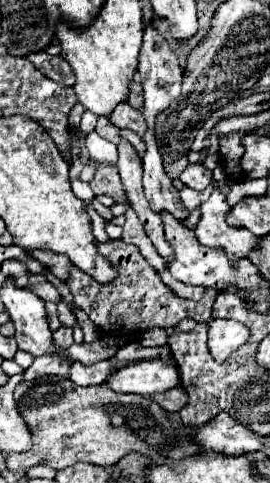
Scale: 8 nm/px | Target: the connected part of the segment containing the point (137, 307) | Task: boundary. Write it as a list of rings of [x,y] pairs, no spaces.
[[[123,245],[121,247],[121,261],[117,265],[119,277],[117,281],[109,285],[101,285],[93,281],[93,277],[85,275],[77,267],[71,271],[71,279],[67,281],[71,293],[73,293],[73,303],[83,309],[91,321],[107,335],[111,337],[121,337],[121,339],[131,339],[135,335],[145,333],[151,327],[163,327],[163,329],[173,329],[181,319],[193,319],[197,323],[209,323],[211,321],[211,307],[217,297],[217,291],[207,289],[201,301],[189,301],[177,297],[169,287],[165,287],[159,279],[159,273],[143,259],[139,249],[135,245]]]

